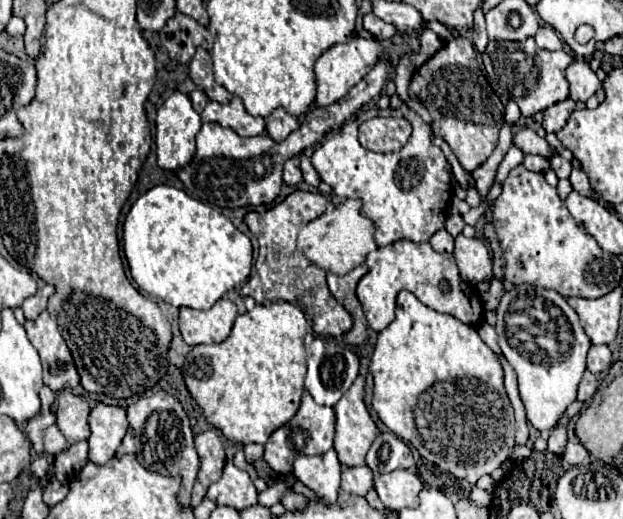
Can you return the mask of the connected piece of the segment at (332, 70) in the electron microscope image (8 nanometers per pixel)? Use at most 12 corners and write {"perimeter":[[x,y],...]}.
{"perimeter":[[354,36],[314,66],[316,106],[344,98],[374,68],[378,40]]}

